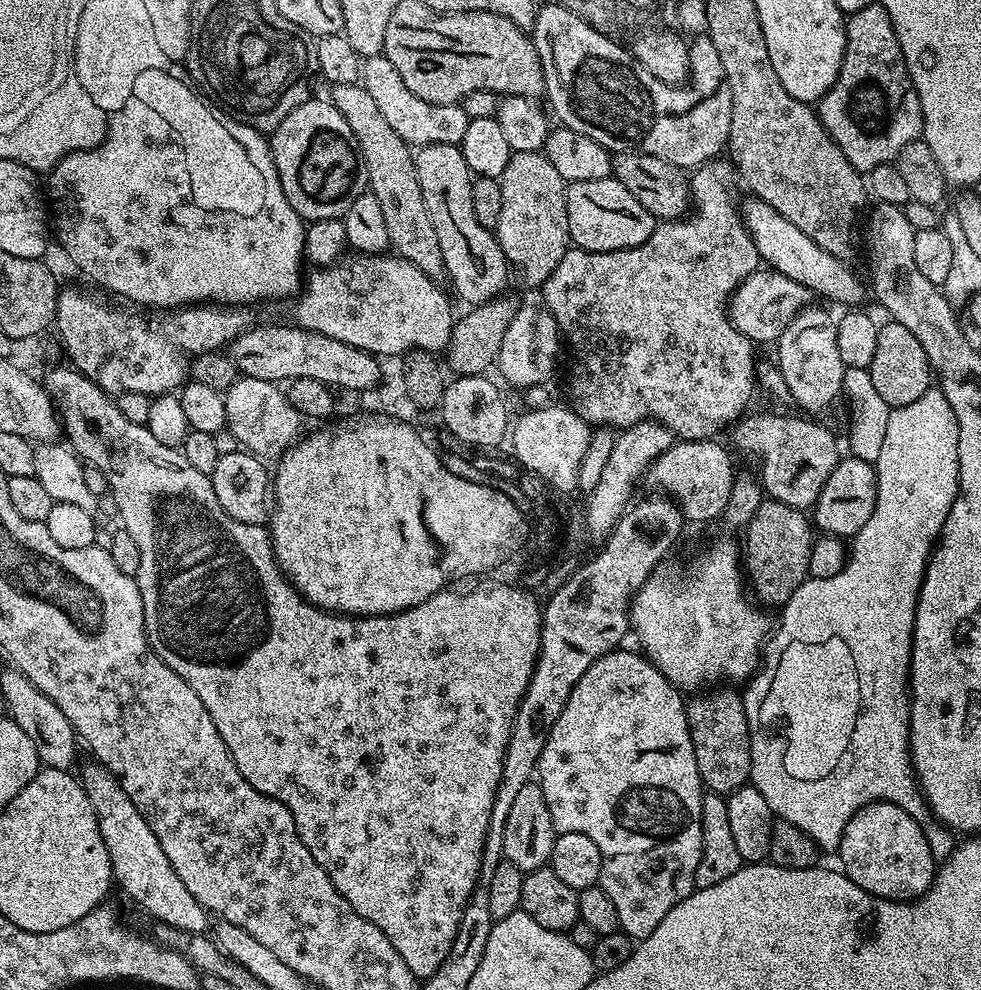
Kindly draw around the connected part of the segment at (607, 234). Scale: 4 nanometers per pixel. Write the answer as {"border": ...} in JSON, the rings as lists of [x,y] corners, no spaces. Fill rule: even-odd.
{"border":[[[607,176],[601,180],[573,180],[567,185],[568,216],[569,216],[569,234],[571,243],[577,248],[584,248],[588,252],[617,252],[623,248],[633,248],[656,229],[658,220],[655,216],[626,190],[622,182],[612,176]]]}

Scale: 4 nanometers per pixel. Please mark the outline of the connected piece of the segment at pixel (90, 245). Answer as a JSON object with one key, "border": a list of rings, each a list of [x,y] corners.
{"border":[[[156,72],[150,74],[152,88],[152,108],[160,104],[160,110],[152,110],[154,118],[150,124],[132,124],[132,116],[128,116],[132,96],[124,94],[120,106],[110,110],[110,118],[106,118],[106,134],[98,146],[88,152],[68,152],[62,157],[46,176],[46,200],[50,205],[50,220],[54,225],[54,236],[60,239],[68,260],[84,276],[89,276],[96,284],[105,288],[105,293],[113,292],[116,296],[125,296],[136,306],[148,310],[171,310],[187,308],[193,304],[218,304],[221,306],[256,306],[259,300],[284,300],[295,297],[302,287],[300,264],[304,259],[305,221],[301,220],[290,206],[286,194],[280,185],[276,167],[272,161],[272,153],[265,137],[240,120],[229,116],[221,110],[207,95],[197,89],[186,90],[180,84],[172,84],[170,90],[162,88],[158,92]]]}

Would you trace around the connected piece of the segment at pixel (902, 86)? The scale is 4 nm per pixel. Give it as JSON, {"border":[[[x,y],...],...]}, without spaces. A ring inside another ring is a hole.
{"border":[[[879,2],[851,13],[844,33],[846,46],[840,73],[834,86],[818,102],[818,115],[830,138],[846,154],[850,166],[867,174],[878,166],[893,163],[902,146],[921,139],[924,130],[921,96],[914,90],[890,14]]]}

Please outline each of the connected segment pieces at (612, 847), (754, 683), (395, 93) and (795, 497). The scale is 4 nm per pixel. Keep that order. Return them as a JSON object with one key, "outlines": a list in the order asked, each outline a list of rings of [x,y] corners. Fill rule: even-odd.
{"outlines":[[[[617,650],[598,658],[582,678],[578,678],[578,686],[570,694],[562,714],[558,714],[558,722],[548,732],[546,746],[542,750],[540,767],[538,769],[538,783],[542,794],[546,794],[546,806],[550,806],[550,818],[554,822],[557,833],[577,832],[586,834],[586,838],[598,845],[602,853],[602,874],[598,887],[610,894],[614,906],[618,910],[620,931],[631,936],[633,941],[645,940],[658,927],[658,922],[678,906],[696,888],[696,871],[698,858],[702,858],[702,798],[705,789],[700,782],[698,762],[694,758],[694,742],[690,738],[688,725],[688,709],[681,689],[675,688],[658,669],[653,666],[648,657],[639,651],[624,652]]],[[[930,390],[918,398],[918,402],[910,402],[910,406],[898,406],[891,409],[886,422],[886,438],[882,438],[882,450],[874,458],[874,467],[876,470],[876,501],[874,502],[874,514],[870,514],[870,522],[858,530],[858,534],[851,537],[850,551],[848,561],[844,563],[844,568],[834,578],[825,580],[805,580],[798,590],[782,606],[779,613],[780,625],[775,625],[770,639],[762,652],[762,663],[756,669],[755,676],[747,681],[743,689],[744,709],[748,719],[748,737],[752,745],[750,746],[750,762],[752,763],[752,775],[750,777],[751,787],[757,788],[766,798],[770,806],[773,817],[793,823],[799,830],[804,831],[820,850],[835,853],[840,846],[840,839],[846,830],[846,822],[854,818],[862,806],[873,804],[875,800],[885,800],[891,804],[896,804],[902,810],[906,810],[922,826],[926,834],[926,842],[930,842],[932,857],[938,862],[949,860],[952,852],[956,849],[958,843],[957,833],[947,828],[945,824],[933,816],[928,804],[924,801],[924,793],[921,792],[919,784],[916,783],[916,773],[912,771],[912,753],[908,747],[908,705],[910,703],[910,665],[912,663],[912,631],[916,625],[916,600],[920,597],[920,587],[924,581],[924,572],[928,569],[928,561],[931,557],[933,548],[936,547],[936,541],[954,506],[954,498],[960,489],[960,467],[958,466],[958,418],[954,418],[954,410],[950,410],[950,402],[946,402],[943,392],[939,390]],[[848,644],[880,644],[880,692],[864,692],[864,720],[860,720],[860,688],[856,688],[856,672],[852,672],[852,656],[848,656]],[[852,728],[856,728],[856,748],[848,748],[848,736],[852,736]],[[840,756],[852,756],[852,788],[828,788],[832,784],[832,768],[836,768],[836,760]],[[860,756],[868,756],[868,772],[864,772],[864,764],[860,764]]],[[[384,55],[370,56],[362,64],[362,83],[364,89],[374,98],[374,103],[380,107],[387,124],[398,133],[409,146],[426,144],[455,144],[460,145],[462,134],[466,134],[469,118],[460,104],[431,104],[422,102],[418,94],[412,93],[402,82],[398,70],[394,70]]],[[[797,415],[781,418],[776,437],[772,440],[772,464],[765,466],[763,479],[770,489],[771,499],[786,502],[786,506],[808,510],[815,505],[818,494],[822,494],[826,478],[830,478],[834,466],[842,459],[842,451],[830,429],[815,424],[812,421],[815,419]]]]}

